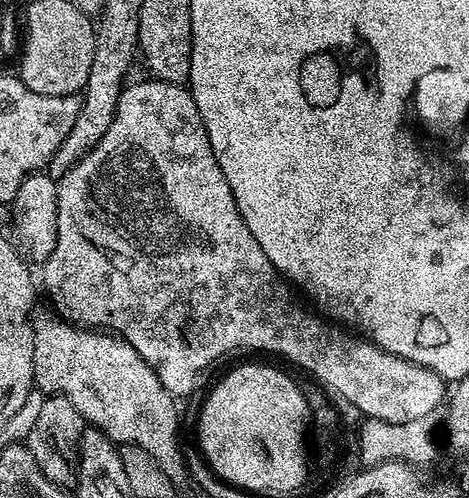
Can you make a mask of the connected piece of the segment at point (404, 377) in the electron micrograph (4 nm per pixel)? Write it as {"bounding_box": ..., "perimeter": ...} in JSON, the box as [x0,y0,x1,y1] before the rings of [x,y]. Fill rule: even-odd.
{"bounding_box":[42,81,446,424],"perimeter":[[[147,81],[136,82],[133,86],[132,83],[125,85],[124,91],[120,93],[118,108],[114,112],[114,120],[110,128],[106,128],[106,136],[102,136],[94,149],[56,183],[57,243],[53,254],[42,265],[44,290],[48,293],[53,308],[57,310],[53,311],[61,319],[81,328],[107,328],[111,333],[126,339],[142,356],[142,360],[146,360],[146,364],[154,368],[158,380],[162,380],[164,387],[173,396],[190,393],[192,381],[223,354],[228,354],[231,350],[265,350],[268,354],[281,354],[282,357],[289,358],[294,365],[309,370],[313,374],[309,375],[321,387],[327,388],[333,395],[336,393],[338,397],[345,398],[354,409],[361,410],[364,418],[377,418],[390,424],[406,424],[408,420],[418,420],[418,416],[436,414],[446,398],[446,383],[433,370],[427,370],[425,366],[415,366],[413,362],[394,356],[363,337],[351,338],[350,335],[343,334],[348,332],[335,325],[327,326],[323,317],[315,318],[310,311],[303,310],[292,299],[293,291],[289,283],[276,271],[274,264],[270,264],[266,252],[262,252],[258,240],[250,236],[250,228],[246,228],[246,220],[242,220],[238,212],[234,192],[230,192],[230,184],[226,184],[226,176],[222,176],[222,168],[218,168],[218,160],[210,148],[210,136],[206,136],[206,124],[198,112],[198,104],[194,104],[192,91],[175,82]]]}

